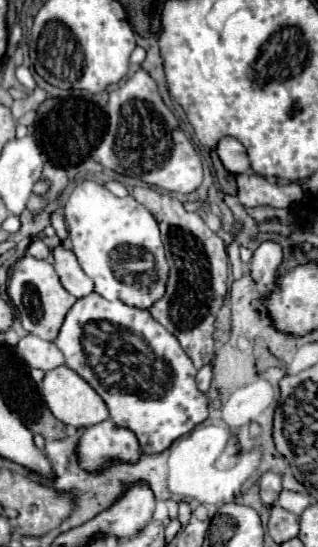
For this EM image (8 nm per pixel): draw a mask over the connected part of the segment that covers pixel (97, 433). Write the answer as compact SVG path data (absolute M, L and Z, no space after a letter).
M106 419L84 429L74 453L78 457L78 465L84 471L100 475L110 461L138 463L142 449L130 429L118 427L116 423Z

